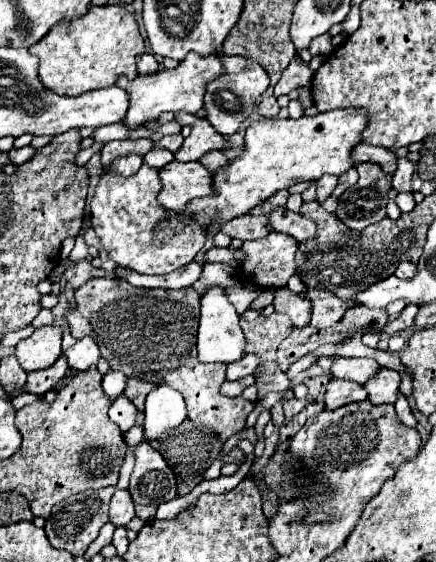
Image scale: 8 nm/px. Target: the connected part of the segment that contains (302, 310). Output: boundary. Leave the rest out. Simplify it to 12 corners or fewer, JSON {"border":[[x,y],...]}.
{"border":[[289,288],[275,290],[277,312],[293,324],[309,326],[311,302]]}

